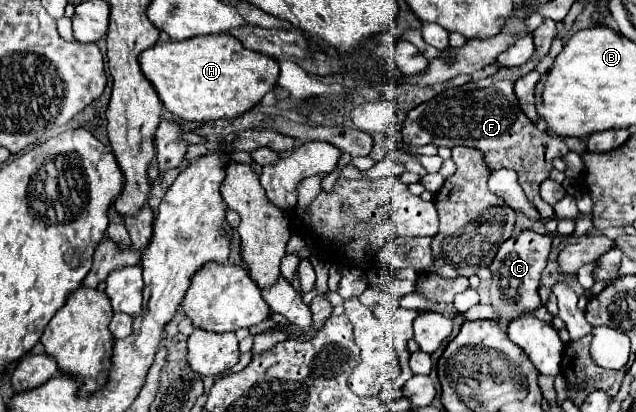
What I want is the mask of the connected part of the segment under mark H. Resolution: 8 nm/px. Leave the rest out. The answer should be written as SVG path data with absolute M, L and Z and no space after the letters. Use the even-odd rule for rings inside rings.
M214 34L214 36L196 36L180 42L164 42L164 44L154 44L152 48L144 50L138 56L142 74L148 78L148 82L154 86L158 98L162 100L164 108L178 116L180 120L190 120L190 122L210 122L210 120L220 120L220 118L236 118L250 108L254 108L266 92L270 92L276 84L278 78L278 64L276 60L256 54L248 48L244 48L234 36L230 34Z

